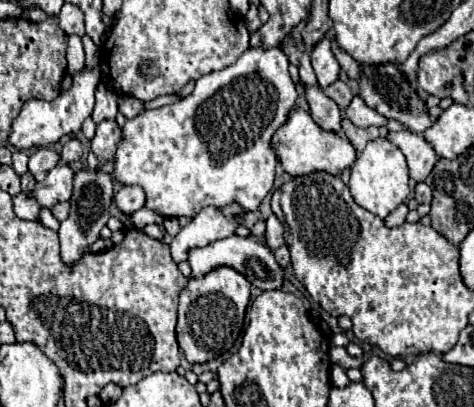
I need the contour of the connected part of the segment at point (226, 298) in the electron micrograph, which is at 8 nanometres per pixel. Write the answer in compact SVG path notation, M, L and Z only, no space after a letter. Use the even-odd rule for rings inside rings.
M228 266L216 268L202 278L190 278L188 286L180 294L176 326L178 346L190 364L210 362L234 346L244 326L250 288L248 280Z

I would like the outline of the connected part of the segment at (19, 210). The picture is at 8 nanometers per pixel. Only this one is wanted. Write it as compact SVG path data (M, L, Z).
M20 192L16 198L14 198L14 214L22 220L38 220L38 214L40 214L40 206L36 204L36 200L30 196L30 194L24 194Z

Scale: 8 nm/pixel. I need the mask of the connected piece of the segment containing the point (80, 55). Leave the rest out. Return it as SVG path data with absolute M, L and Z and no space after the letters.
M70 36L68 40L68 72L78 74L84 70L84 48L78 36Z

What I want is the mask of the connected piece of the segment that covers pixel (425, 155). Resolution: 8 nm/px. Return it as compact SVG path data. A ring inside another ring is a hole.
M408 130L388 132L386 138L402 150L408 162L410 178L414 178L416 182L424 180L432 172L432 166L438 162L434 148L418 132L408 132Z

